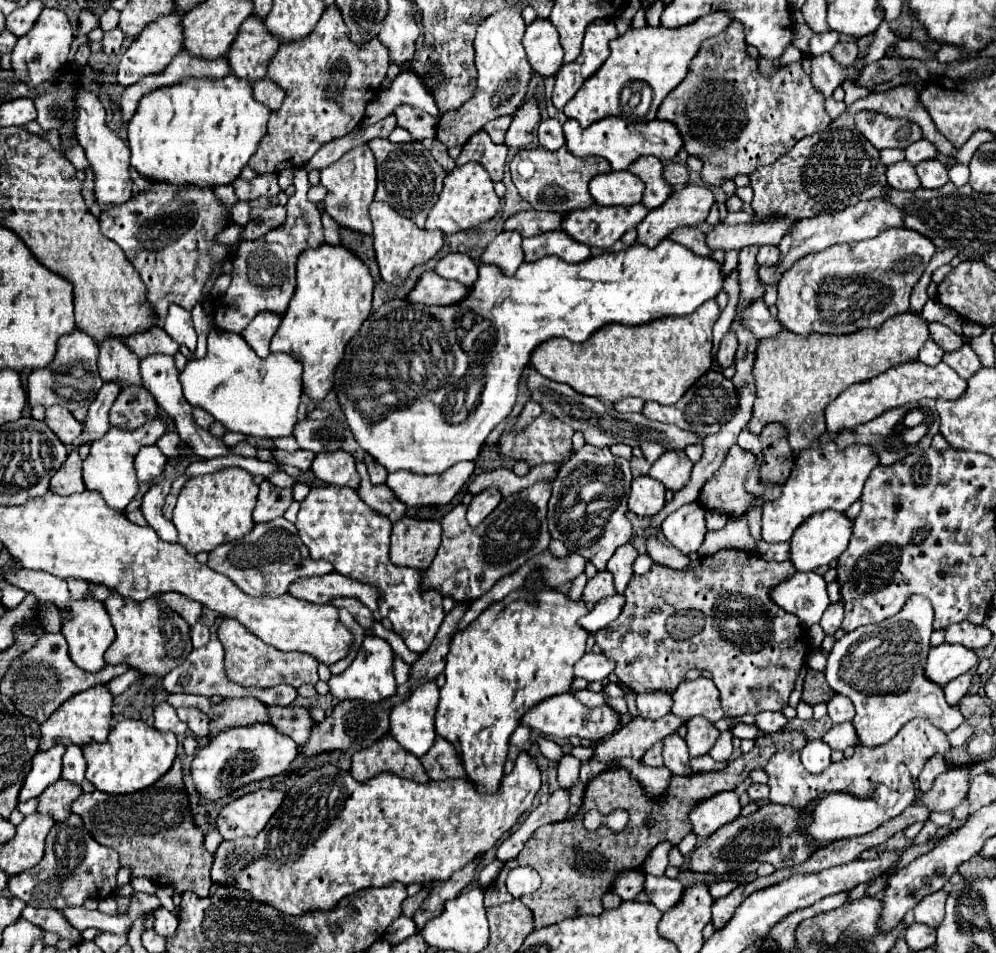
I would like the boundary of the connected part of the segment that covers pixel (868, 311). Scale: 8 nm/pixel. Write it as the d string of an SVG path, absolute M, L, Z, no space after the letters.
M890 228L866 242L836 244L818 254L808 254L796 260L794 266L788 268L778 282L778 300L776 300L778 320L782 322L784 328L802 336L810 332L850 334L862 328L878 328L890 316L908 310L910 292L924 274L934 254L936 254L934 242L908 228Z

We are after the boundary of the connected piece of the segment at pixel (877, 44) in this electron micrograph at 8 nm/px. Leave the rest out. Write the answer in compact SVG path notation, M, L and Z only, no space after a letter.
M882 21L875 33L875 38L865 56L866 65L884 57L884 52L888 47L903 40L903 38L896 36L891 31L889 24L886 21Z

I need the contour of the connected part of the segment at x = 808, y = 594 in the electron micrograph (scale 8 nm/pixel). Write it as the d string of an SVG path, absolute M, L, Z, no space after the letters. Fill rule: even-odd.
M796 572L772 590L772 600L786 612L796 614L806 628L818 624L830 604L826 582L816 572Z

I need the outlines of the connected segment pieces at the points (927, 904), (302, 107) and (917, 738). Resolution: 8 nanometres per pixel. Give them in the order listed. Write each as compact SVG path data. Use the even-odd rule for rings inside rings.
M938 890L936 894L928 894L924 900L920 900L920 904L914 908L916 922L928 924L932 928L938 928L940 922L944 920L946 898L948 898L948 892L946 890Z
M336 4L328 6L316 24L316 30L304 38L304 42L292 42L292 46L280 46L274 58L268 64L268 78L284 88L286 98L278 112L272 112L268 122L268 132L260 140L256 152L252 154L248 166L258 172L274 172L278 174L284 168L300 168L304 166L324 144L346 136L352 132L364 118L366 104L378 94L380 82L386 78L388 70L388 48L374 38L364 46L352 46L348 38L348 26L344 26L344 18L340 16L340 8Z
M914 718L912 722L906 722L898 730L898 734L892 740L888 740L884 746L876 746L876 748L856 746L854 756L844 758L840 764L830 764L820 774L810 774L808 770L804 770L796 750L782 750L782 752L776 752L764 766L764 772L768 774L768 786L770 786L768 800L772 804L804 808L812 804L816 798L822 798L830 792L848 792L856 798L870 798L876 784L888 784L892 778L896 778L898 764L906 764L912 776L918 778L926 760L938 752L944 754L948 748L950 744L942 730L938 730L924 718Z

